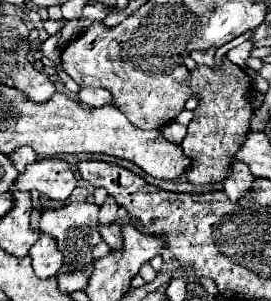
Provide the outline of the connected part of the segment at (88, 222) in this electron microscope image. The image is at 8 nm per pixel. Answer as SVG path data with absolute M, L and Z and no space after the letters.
M71 202L71 204L65 204L63 208L47 208L41 212L39 232L51 234L57 240L59 250L65 256L65 262L81 268L81 266L93 262L93 256L91 256L93 246L103 242L99 230L97 230L97 226L99 226L97 214L99 214L99 206L89 204L89 202Z

